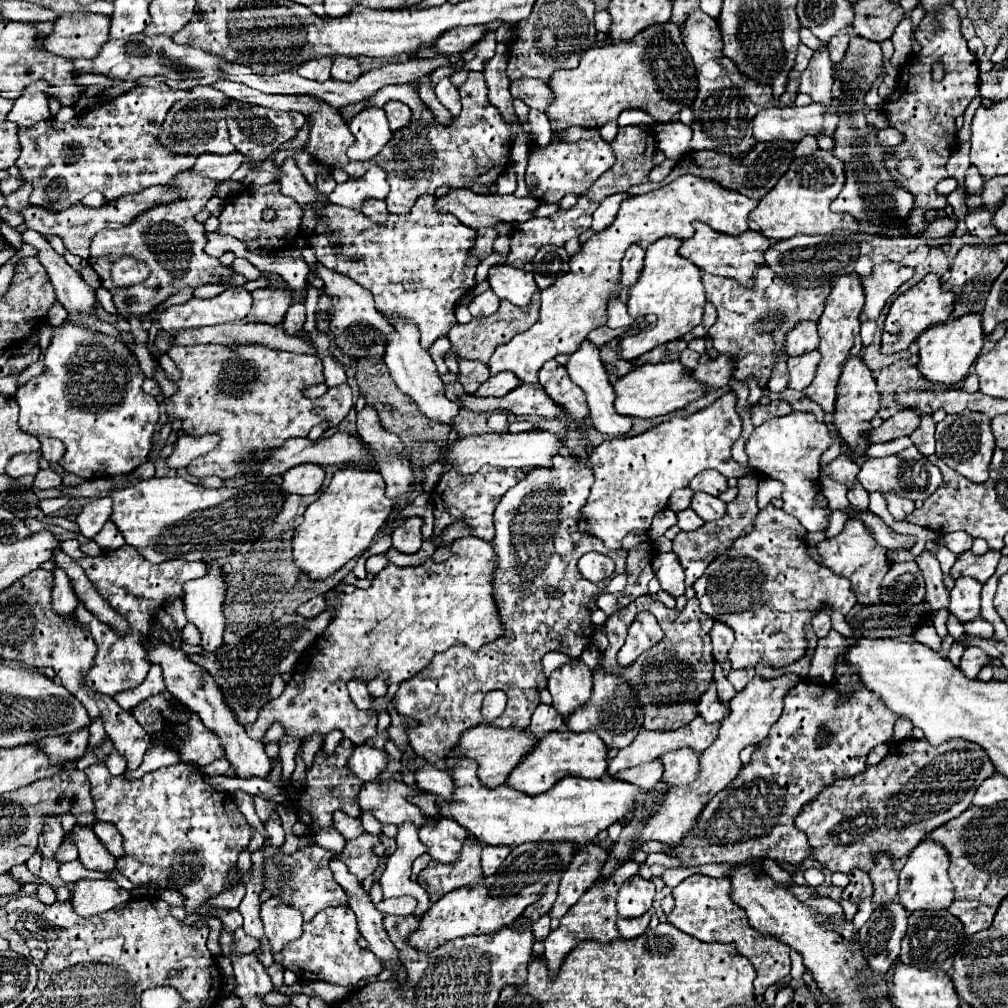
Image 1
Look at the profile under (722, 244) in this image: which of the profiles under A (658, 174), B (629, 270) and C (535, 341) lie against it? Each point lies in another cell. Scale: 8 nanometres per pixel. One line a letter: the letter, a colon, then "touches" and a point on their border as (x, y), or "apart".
A: apart
B: apart
C: touches (713, 229)

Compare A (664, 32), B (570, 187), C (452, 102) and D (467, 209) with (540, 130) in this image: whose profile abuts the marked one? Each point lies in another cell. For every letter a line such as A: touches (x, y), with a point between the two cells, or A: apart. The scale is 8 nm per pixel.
A: touches (549, 123)
B: touches (546, 145)
C: apart
D: apart

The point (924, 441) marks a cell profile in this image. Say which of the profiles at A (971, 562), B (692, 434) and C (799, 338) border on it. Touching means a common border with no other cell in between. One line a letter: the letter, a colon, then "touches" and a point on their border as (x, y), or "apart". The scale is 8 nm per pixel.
A: apart
B: apart
C: apart

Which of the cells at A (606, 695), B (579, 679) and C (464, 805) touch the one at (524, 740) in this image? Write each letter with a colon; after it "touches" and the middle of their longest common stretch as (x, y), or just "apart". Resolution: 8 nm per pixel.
A: apart
B: apart
C: touches (477, 770)

